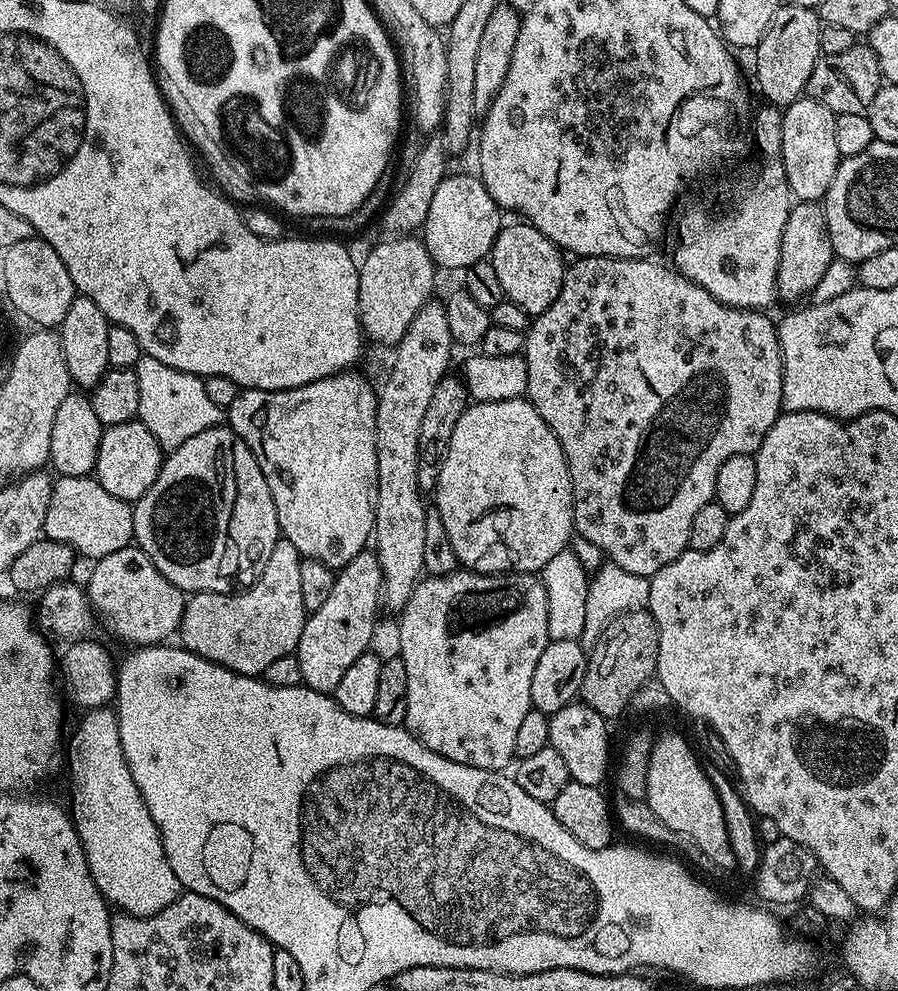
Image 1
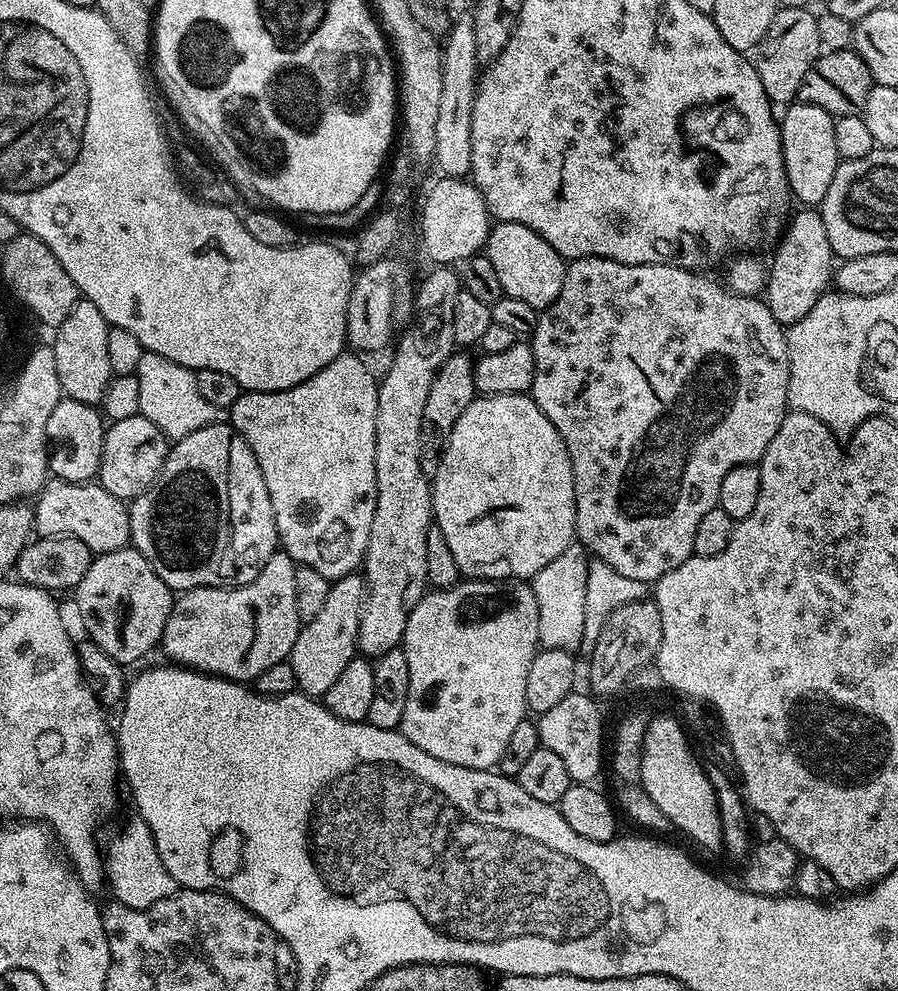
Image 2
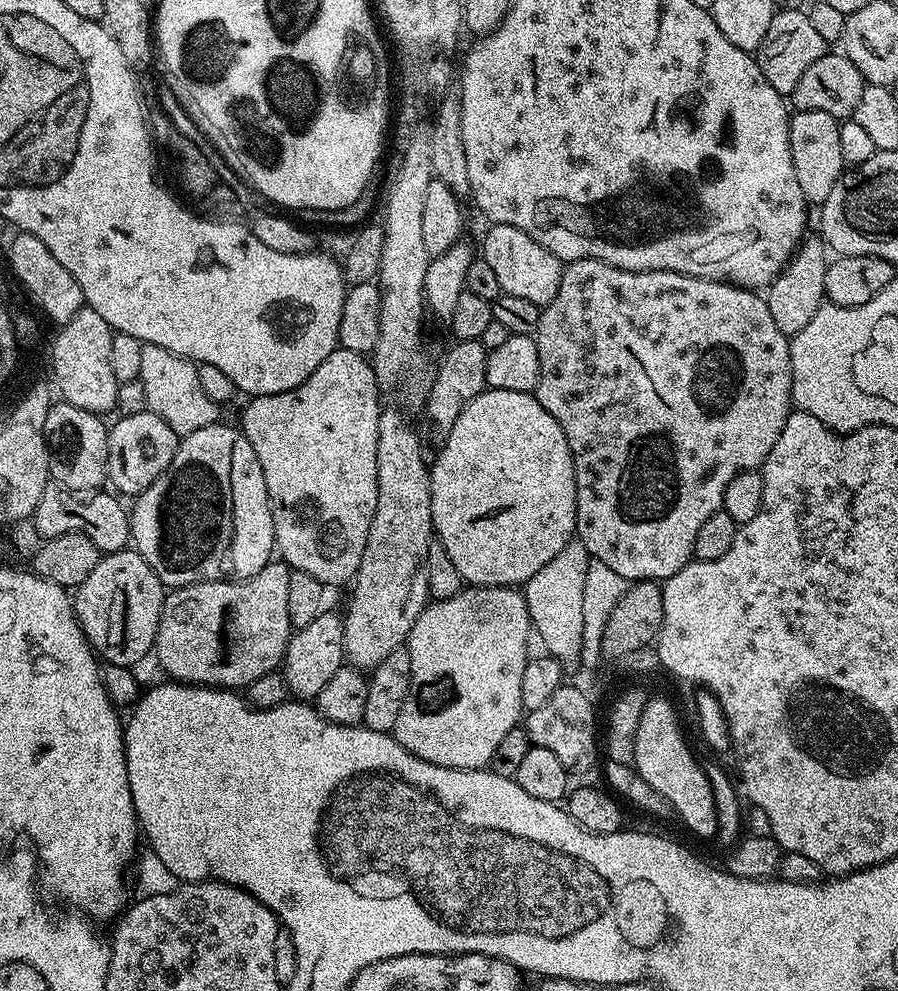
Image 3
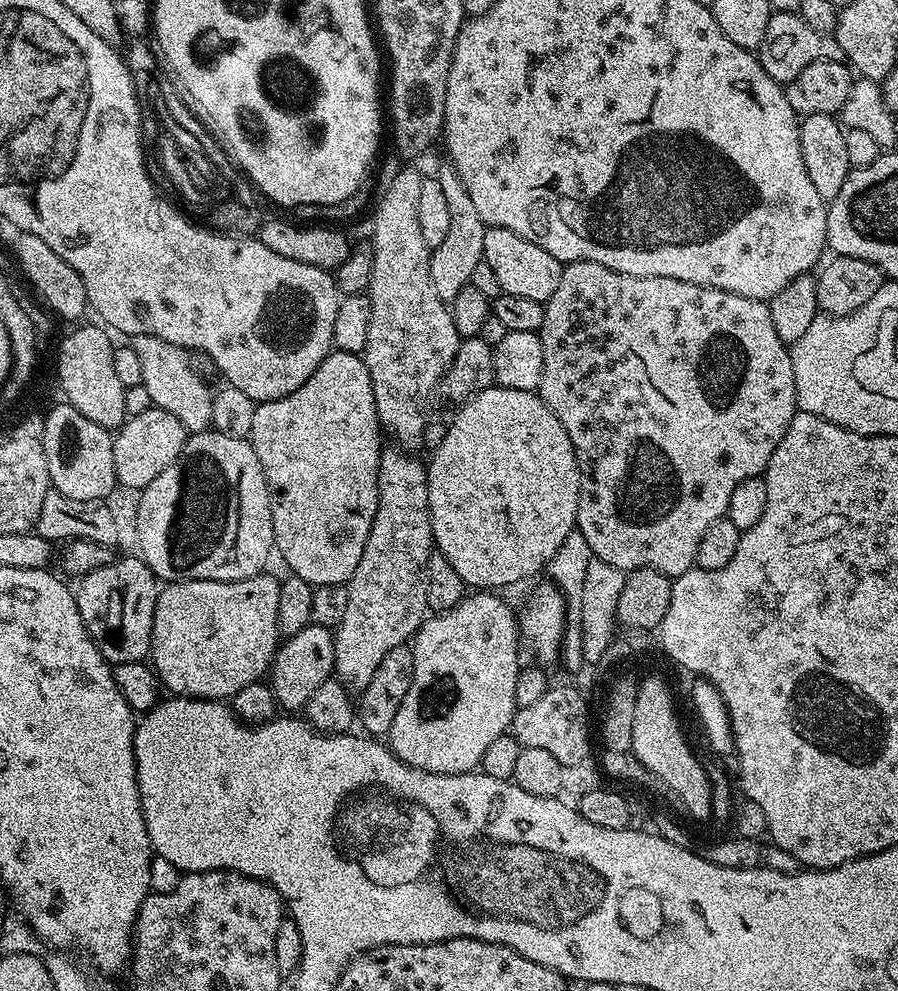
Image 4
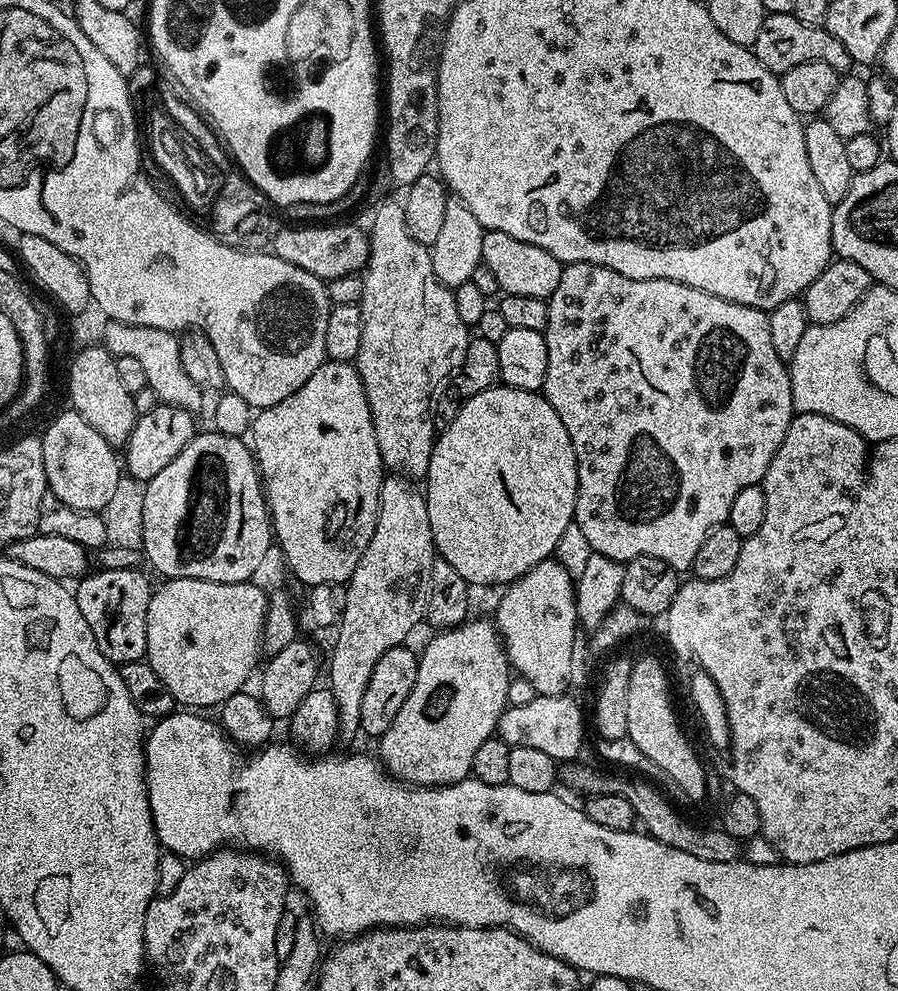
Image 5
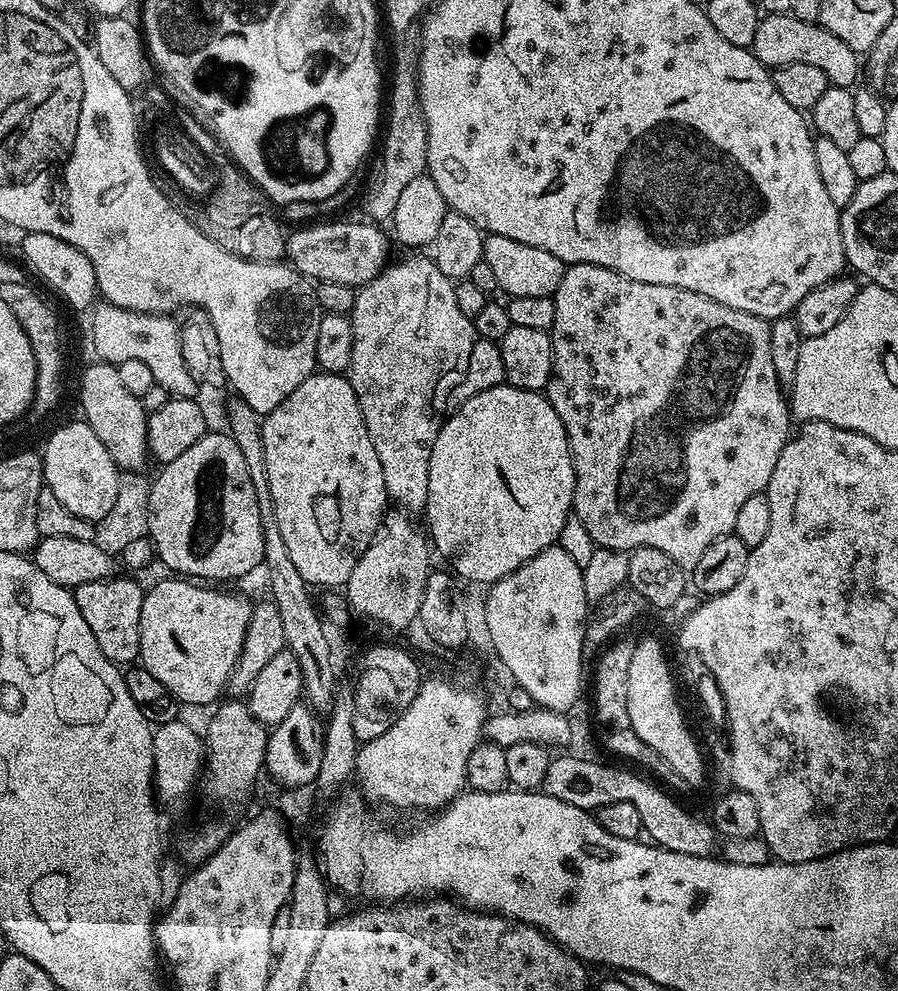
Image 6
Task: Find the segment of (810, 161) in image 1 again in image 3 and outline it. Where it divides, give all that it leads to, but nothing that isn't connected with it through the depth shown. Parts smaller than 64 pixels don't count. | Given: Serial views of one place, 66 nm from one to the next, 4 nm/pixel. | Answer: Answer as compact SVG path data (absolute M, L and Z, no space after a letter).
M822 110L793 111L788 121L790 130L790 154L794 158L794 174L798 174L809 205L823 206L830 198L830 190L846 171L842 149L838 139L841 121Z

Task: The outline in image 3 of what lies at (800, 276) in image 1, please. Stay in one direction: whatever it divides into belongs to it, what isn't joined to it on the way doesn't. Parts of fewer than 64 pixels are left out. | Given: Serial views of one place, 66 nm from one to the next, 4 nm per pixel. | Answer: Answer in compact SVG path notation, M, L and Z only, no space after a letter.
M809 235L793 254L787 266L775 276L766 289L766 299L770 306L770 314L778 330L789 338L796 336L818 314L820 305L825 303L824 287L826 286L826 270L830 263L824 257L826 245L819 235Z

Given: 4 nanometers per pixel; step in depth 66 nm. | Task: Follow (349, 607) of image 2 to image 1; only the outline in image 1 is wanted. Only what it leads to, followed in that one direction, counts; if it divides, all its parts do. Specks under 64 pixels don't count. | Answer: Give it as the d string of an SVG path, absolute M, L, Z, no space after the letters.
M365 550L359 552L345 568L336 572L334 590L326 597L323 606L318 606L316 612L311 613L304 621L302 638L298 638L295 656L302 665L303 687L312 688L315 692L335 693L338 682L354 666L354 661L362 658L364 652L369 651L372 635L376 632L376 611L382 608L382 566L378 562L375 551Z

